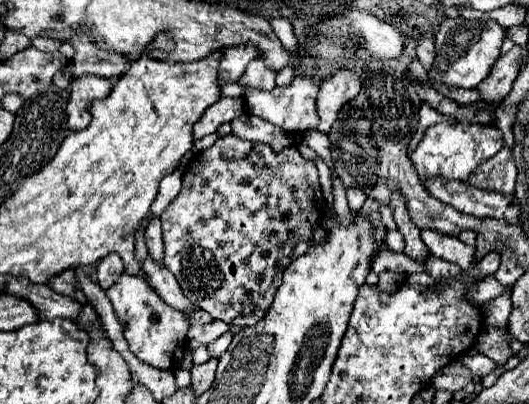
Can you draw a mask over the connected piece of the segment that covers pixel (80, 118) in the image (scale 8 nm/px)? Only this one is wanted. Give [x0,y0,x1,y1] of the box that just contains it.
[67,75,113,129]

